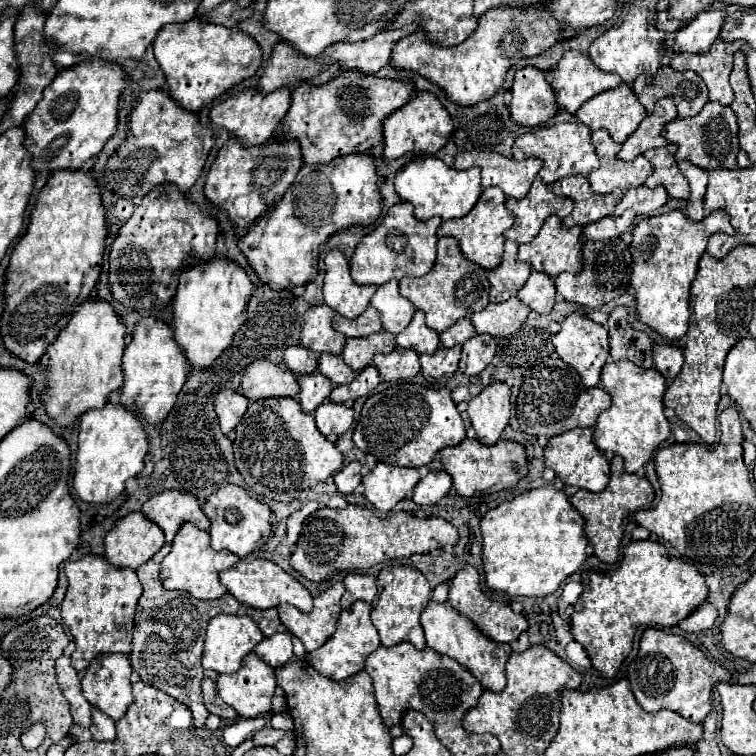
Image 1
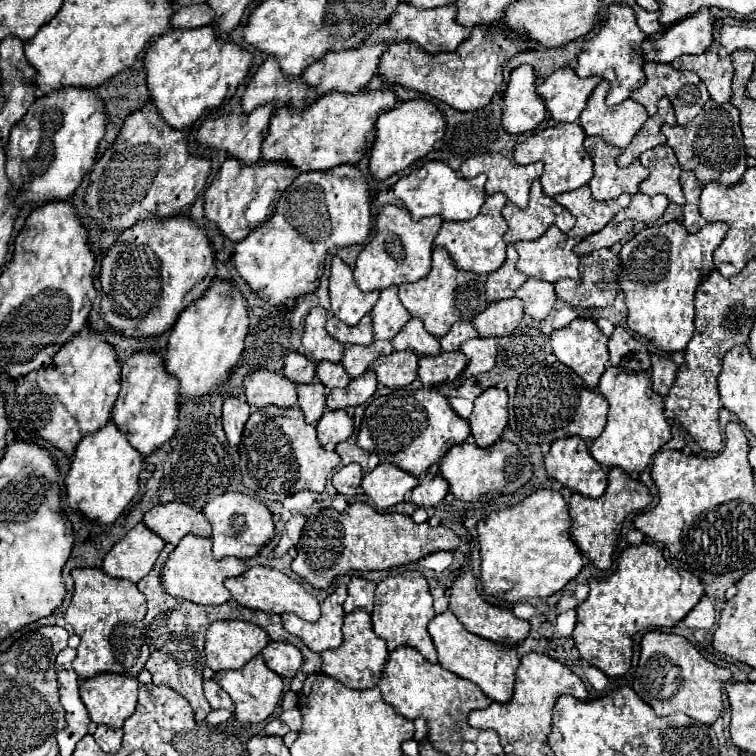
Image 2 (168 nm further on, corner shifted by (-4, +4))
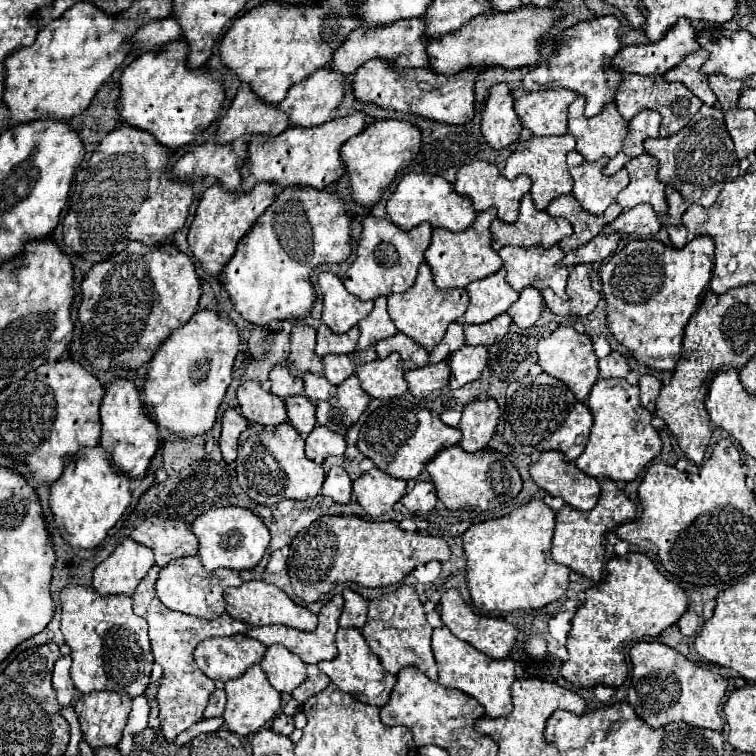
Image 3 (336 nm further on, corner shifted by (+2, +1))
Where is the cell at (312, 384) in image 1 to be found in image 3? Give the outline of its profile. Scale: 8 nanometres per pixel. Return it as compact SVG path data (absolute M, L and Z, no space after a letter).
M290 396L286 398L286 410L290 424L298 430L302 438L306 438L316 426L316 418L314 418L316 406L310 404L306 396Z

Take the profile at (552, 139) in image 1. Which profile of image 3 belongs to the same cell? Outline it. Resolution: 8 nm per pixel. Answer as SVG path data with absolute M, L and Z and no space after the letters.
M562 134L562 136L548 136L548 138L530 138L526 142L520 142L518 148L510 154L510 158L506 160L506 166L504 166L504 176L510 180L510 178L516 178L520 174L526 174L530 176L532 180L532 200L534 200L534 206L536 210L546 210L548 204L558 198L558 196L564 196L564 194L570 194L572 190L572 178L570 178L570 172L568 172L568 166L566 166L566 154L570 150L574 150L576 142L574 142L574 136L570 134Z

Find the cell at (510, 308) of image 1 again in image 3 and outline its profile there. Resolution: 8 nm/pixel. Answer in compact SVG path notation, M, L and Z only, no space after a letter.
M502 314L486 324L466 324L464 326L464 334L466 334L466 344L470 346L492 346L496 342L500 342L508 328L510 328L512 320L508 314Z

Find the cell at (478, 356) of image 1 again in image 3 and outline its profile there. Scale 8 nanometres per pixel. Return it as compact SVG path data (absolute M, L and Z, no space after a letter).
M462 346L454 354L450 354L448 362L452 368L450 388L456 390L468 382L480 378L488 360L488 350L484 346Z

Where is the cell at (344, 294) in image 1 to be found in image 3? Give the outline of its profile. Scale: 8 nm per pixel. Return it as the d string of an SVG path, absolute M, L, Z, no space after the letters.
M322 272L320 288L324 294L324 310L322 310L322 322L336 334L342 334L356 326L364 316L370 314L372 302L362 302L360 298L354 298L342 284L342 280L336 274Z

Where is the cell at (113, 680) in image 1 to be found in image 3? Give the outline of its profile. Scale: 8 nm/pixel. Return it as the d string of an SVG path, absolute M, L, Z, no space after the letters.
M94 692L80 696L74 710L82 726L82 740L88 742L90 748L118 746L132 710L132 700L126 694Z

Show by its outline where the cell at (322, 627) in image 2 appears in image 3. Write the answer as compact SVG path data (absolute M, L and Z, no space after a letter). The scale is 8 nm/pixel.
M336 594L318 614L318 628L314 632L298 632L298 630L290 630L288 626L262 626L262 628L250 628L246 630L244 634L248 638L254 638L258 642L262 642L264 646L272 646L274 642L276 644L282 644L286 646L290 652L294 652L296 656L302 658L302 662L306 664L318 664L322 660L334 660L338 650L336 650L336 644L334 644L334 636L336 636L336 630L338 630L338 618L342 614L342 606L344 606L344 598L342 594Z

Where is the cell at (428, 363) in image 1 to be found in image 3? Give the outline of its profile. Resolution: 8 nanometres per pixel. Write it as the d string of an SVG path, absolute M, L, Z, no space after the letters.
M448 362L426 364L424 368L416 368L404 374L408 382L408 390L420 400L434 400L440 396L442 388L448 384L450 366Z

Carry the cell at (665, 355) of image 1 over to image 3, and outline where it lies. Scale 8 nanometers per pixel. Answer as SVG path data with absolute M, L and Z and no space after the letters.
M644 374L638 382L640 386L640 404L654 414L656 410L656 398L660 394L660 388L662 388L662 382L658 378L654 378L652 374Z

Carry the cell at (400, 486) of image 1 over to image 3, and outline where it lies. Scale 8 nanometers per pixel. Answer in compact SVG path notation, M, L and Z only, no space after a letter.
M372 468L354 480L356 502L372 518L384 516L406 494L406 482L388 476L386 472Z

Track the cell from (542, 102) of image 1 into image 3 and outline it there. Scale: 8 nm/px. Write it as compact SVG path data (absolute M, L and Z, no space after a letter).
M496 84L490 88L480 130L486 144L490 144L494 150L502 150L518 140L522 126L514 112L514 100L506 84Z

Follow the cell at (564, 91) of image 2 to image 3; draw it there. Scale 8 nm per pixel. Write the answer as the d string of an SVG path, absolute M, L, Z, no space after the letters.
M572 90L526 92L514 102L514 110L522 128L530 130L532 136L562 136L568 130L568 106L576 96Z

